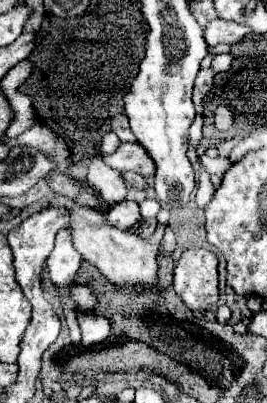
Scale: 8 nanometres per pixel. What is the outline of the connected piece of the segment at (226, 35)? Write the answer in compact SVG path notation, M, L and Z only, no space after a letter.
M214 19L206 25L204 29L204 39L208 43L208 47L216 47L218 43L238 43L240 39L244 39L250 33L248 25L240 25L240 23L232 23L232 21L222 21L222 19Z

